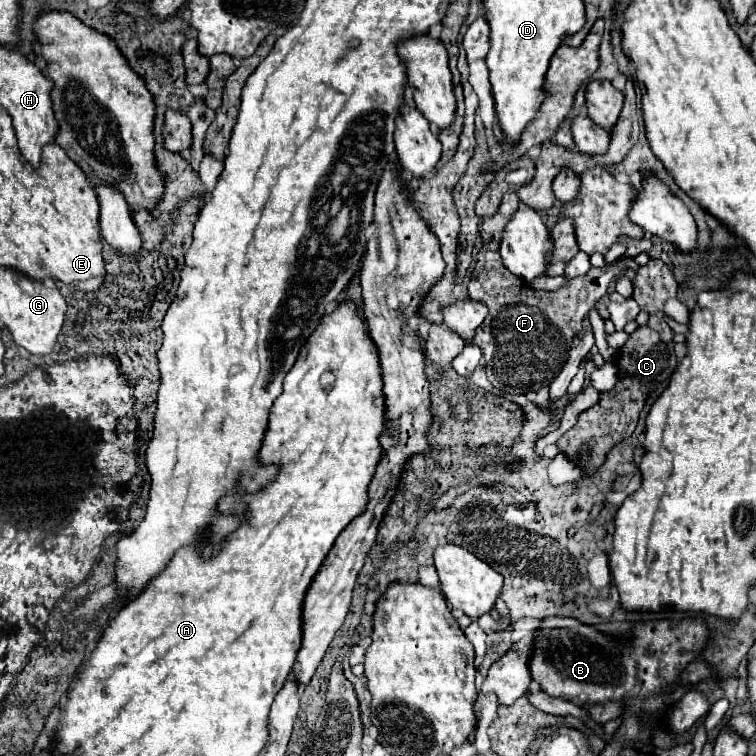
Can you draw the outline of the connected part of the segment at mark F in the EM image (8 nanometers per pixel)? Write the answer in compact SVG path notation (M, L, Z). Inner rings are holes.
M509 192L503 196L499 212L487 220L481 220L479 224L483 248L479 250L469 282L469 296L487 304L489 316L485 324L477 328L473 344L481 348L487 362L487 378L495 388L513 388L513 384L525 384L529 390L539 390L549 386L551 380L563 370L573 346L573 338L583 330L583 318L607 294L609 282L619 278L625 268L635 270L639 264L635 258L623 256L605 268L591 268L587 274L573 278L567 286L555 292L535 290L529 284L517 280L505 268L499 254L505 224L511 220L517 208L519 198L515 192Z

